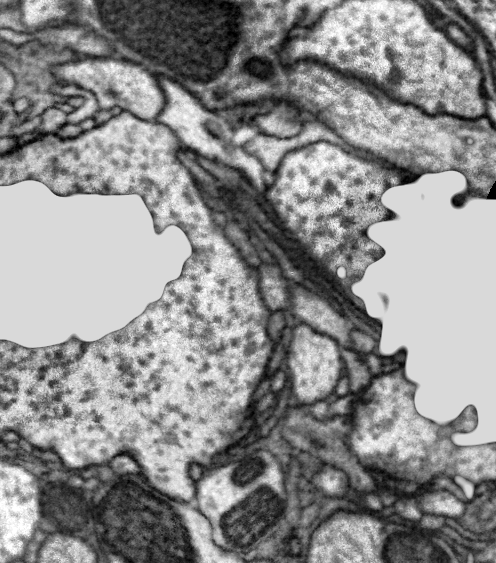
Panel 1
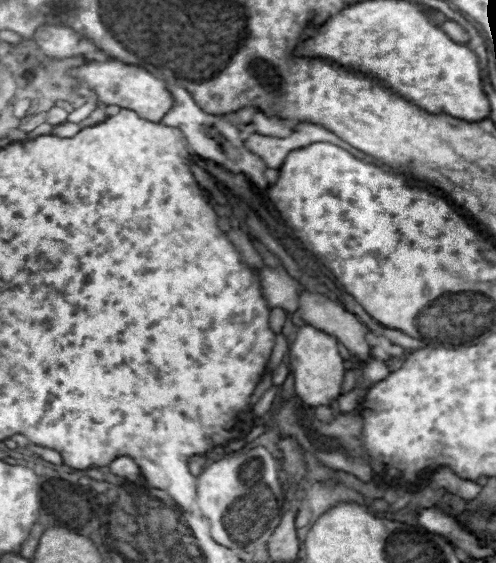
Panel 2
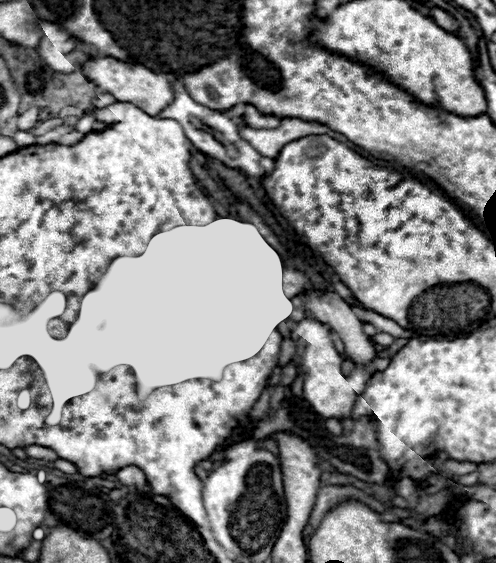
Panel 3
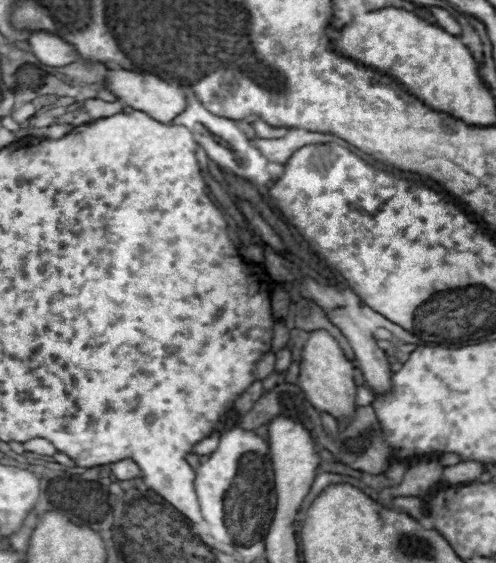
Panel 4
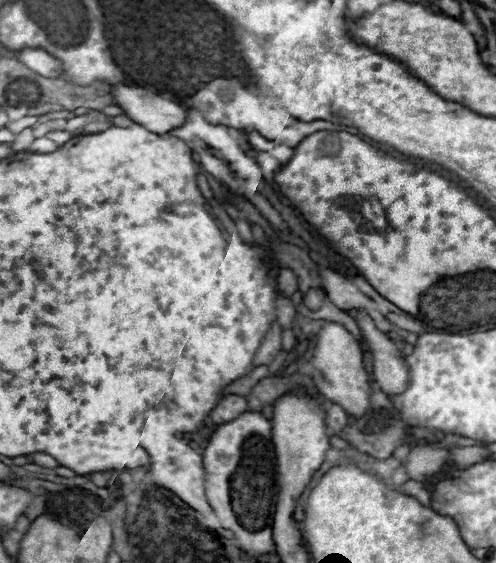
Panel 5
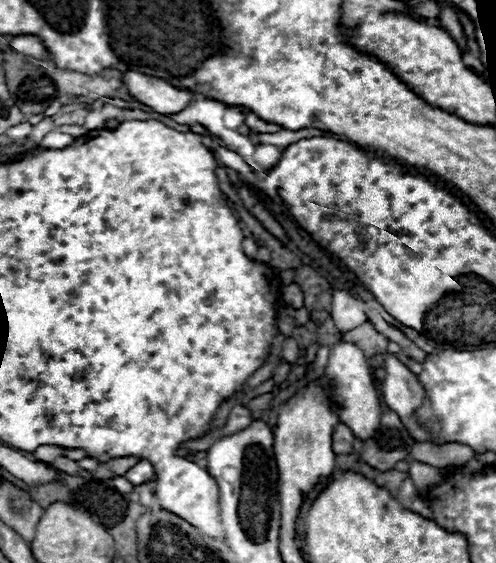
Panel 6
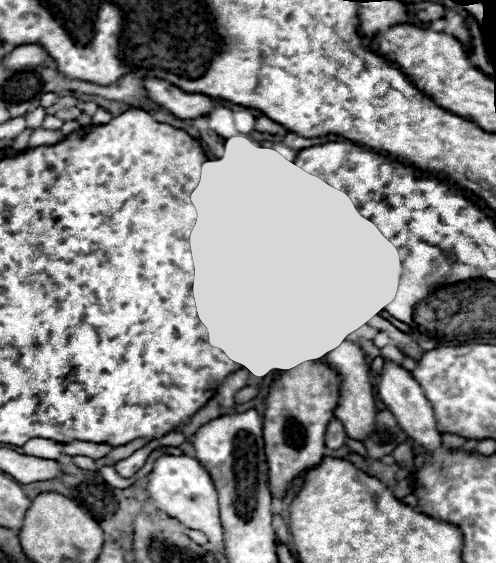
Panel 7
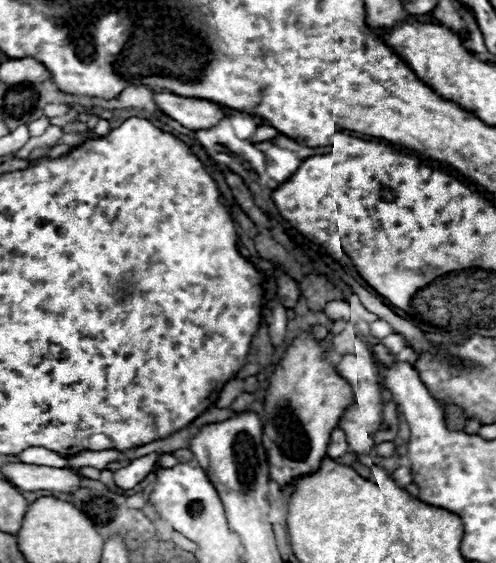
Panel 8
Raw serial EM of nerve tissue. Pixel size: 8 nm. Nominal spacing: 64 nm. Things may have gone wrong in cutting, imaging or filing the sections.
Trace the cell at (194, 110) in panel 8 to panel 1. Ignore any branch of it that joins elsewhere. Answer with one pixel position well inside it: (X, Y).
(117, 83)

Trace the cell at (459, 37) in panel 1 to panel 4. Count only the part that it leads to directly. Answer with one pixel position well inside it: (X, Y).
(446, 22)

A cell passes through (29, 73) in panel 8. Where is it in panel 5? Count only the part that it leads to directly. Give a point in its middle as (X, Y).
(46, 65)

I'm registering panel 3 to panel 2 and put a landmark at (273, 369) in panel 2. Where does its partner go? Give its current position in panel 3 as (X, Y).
(280, 377)

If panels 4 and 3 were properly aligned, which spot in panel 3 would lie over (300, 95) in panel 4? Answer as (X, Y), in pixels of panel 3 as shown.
(293, 87)

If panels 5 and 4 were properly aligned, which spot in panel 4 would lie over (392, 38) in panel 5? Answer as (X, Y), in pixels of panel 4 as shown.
(386, 50)

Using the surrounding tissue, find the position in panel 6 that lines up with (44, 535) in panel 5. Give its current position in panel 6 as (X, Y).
(60, 528)

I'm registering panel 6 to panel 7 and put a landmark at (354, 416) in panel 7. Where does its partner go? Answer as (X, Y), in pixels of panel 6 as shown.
(364, 421)

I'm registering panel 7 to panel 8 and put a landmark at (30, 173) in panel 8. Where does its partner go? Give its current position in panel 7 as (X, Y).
(29, 163)

